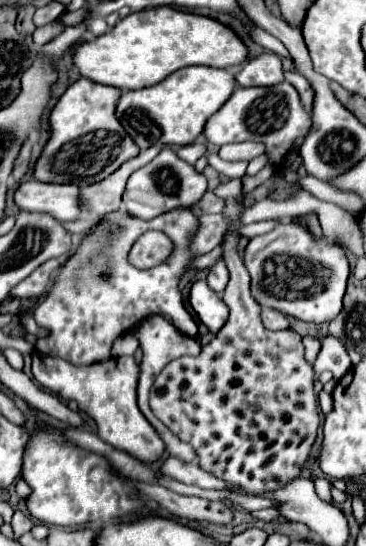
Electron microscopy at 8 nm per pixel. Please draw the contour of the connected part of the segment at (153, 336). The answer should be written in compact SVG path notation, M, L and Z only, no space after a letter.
M152 315L152 317L148 317L148 319L144 319L134 331L132 331L132 335L140 341L140 347L142 347L142 353L144 353L144 357L142 357L142 363L140 363L140 381L138 381L138 407L140 407L140 411L144 413L144 417L148 419L150 417L150 407L148 407L148 393L150 393L150 387L152 387L152 383L154 383L154 379L156 379L156 375L170 363L170 361L174 361L174 359L178 359L178 357L182 357L182 355L198 355L200 353L200 349L202 349L202 345L200 345L200 341L198 339L194 339L194 337L186 337L186 335L182 335L166 317L162 317L162 315Z

